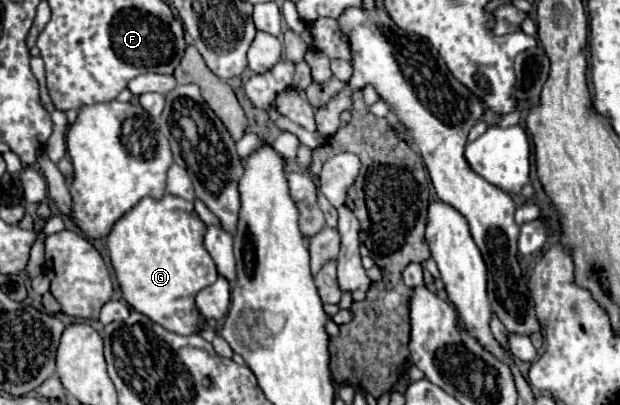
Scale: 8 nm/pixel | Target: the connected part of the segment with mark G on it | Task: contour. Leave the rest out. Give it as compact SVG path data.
M166 193L162 199L144 197L114 223L106 237L110 261L124 299L136 311L178 335L200 331L204 319L196 311L194 297L218 277L216 263L202 243L204 231L206 225L196 215L194 205Z

